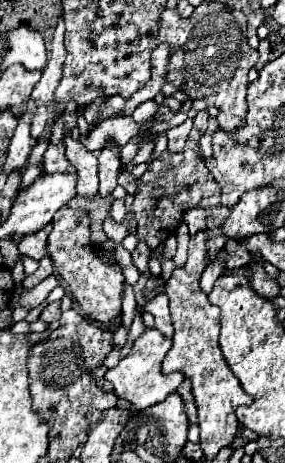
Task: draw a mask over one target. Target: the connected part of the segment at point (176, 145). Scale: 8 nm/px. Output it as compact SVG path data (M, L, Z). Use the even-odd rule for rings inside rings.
M187 119L185 123L173 127L167 131L167 137L169 137L169 151L175 153L175 151L181 151L185 141L187 141L187 135L191 131L191 125L193 125L193 119Z

